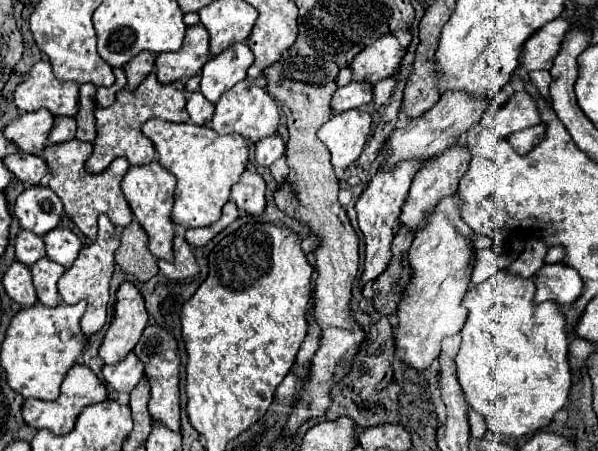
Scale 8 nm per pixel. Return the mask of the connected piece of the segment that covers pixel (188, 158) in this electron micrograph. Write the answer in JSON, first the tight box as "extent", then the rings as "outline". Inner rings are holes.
{"extent":[142,119,248,227],"outline":[[[148,119],[142,133],[152,139],[158,161],[178,177],[172,219],[182,227],[206,227],[218,221],[224,203],[230,201],[230,189],[240,181],[248,165],[246,137],[218,135],[210,127],[196,127],[194,123],[166,123],[162,119]]]}

